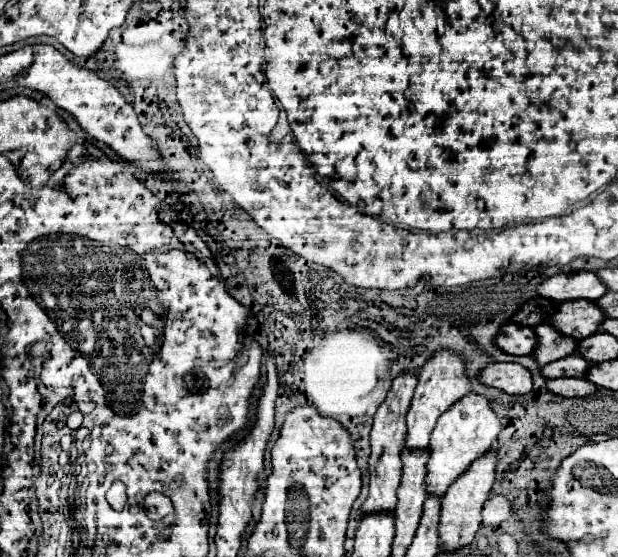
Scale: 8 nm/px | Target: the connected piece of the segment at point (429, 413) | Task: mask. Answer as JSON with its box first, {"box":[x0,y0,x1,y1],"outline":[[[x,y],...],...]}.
{"box":[405,350,471,448],"outline":[[[437,350],[435,356],[431,356],[423,370],[419,370],[419,384],[415,390],[415,396],[411,400],[411,408],[407,412],[407,438],[405,438],[405,448],[427,448],[431,432],[435,428],[435,422],[439,416],[461,396],[465,396],[471,390],[471,380],[467,378],[467,372],[463,370],[465,362],[461,360],[461,354],[455,354],[453,350]]]}

